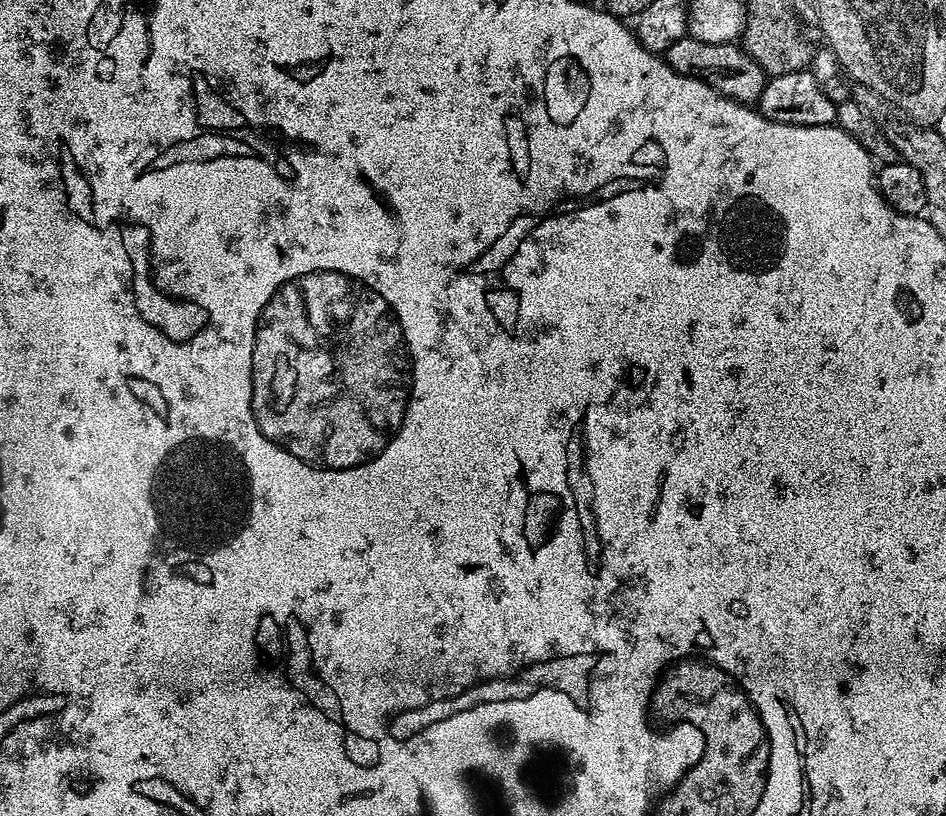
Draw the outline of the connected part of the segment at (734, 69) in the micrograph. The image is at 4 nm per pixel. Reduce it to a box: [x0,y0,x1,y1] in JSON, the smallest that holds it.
[666,35,765,105]

